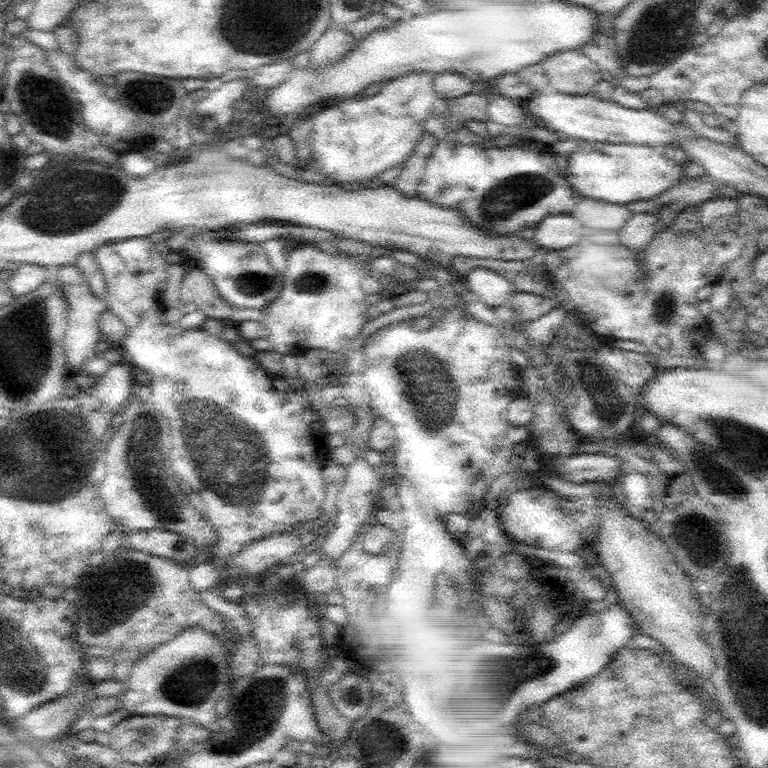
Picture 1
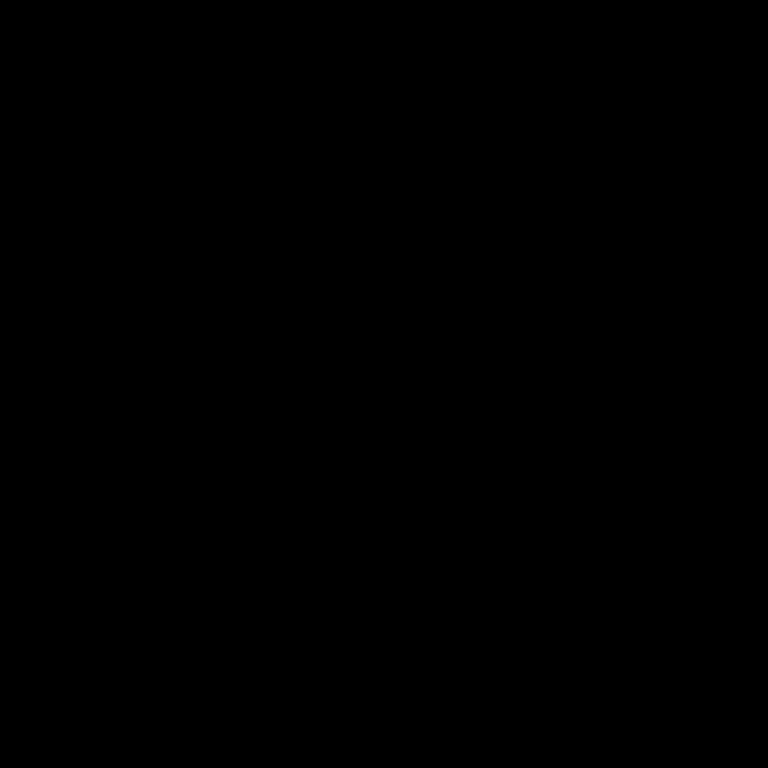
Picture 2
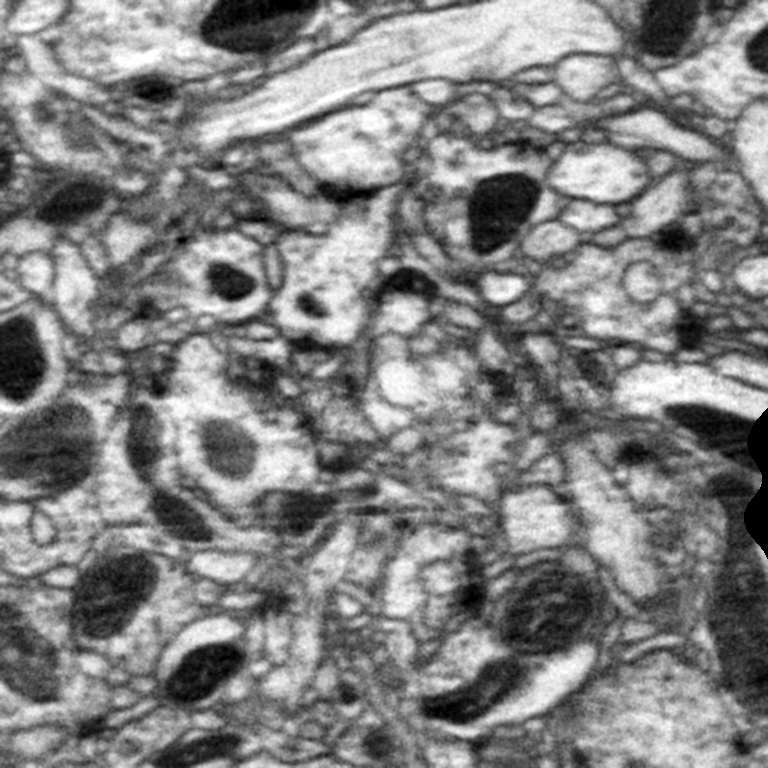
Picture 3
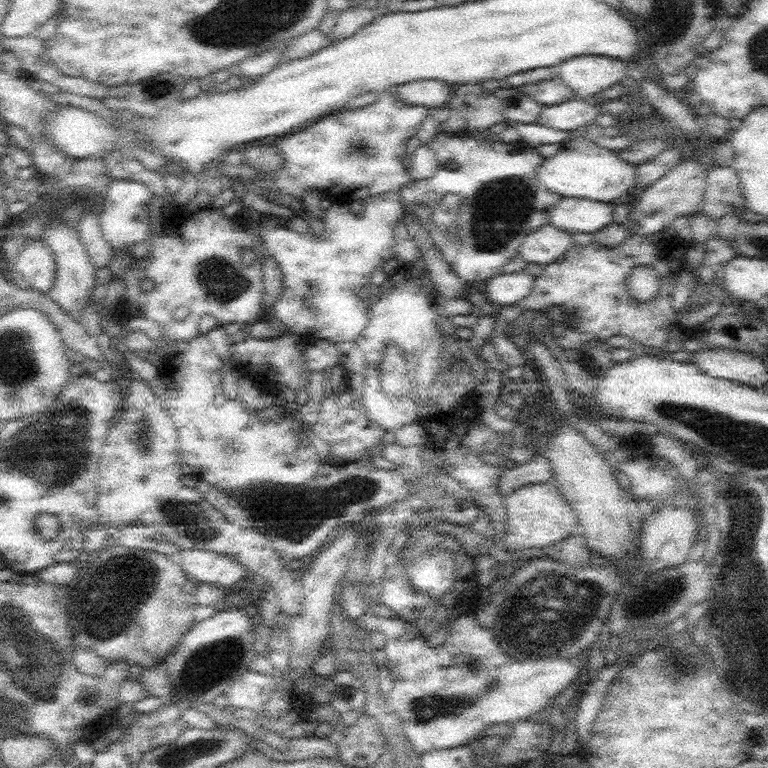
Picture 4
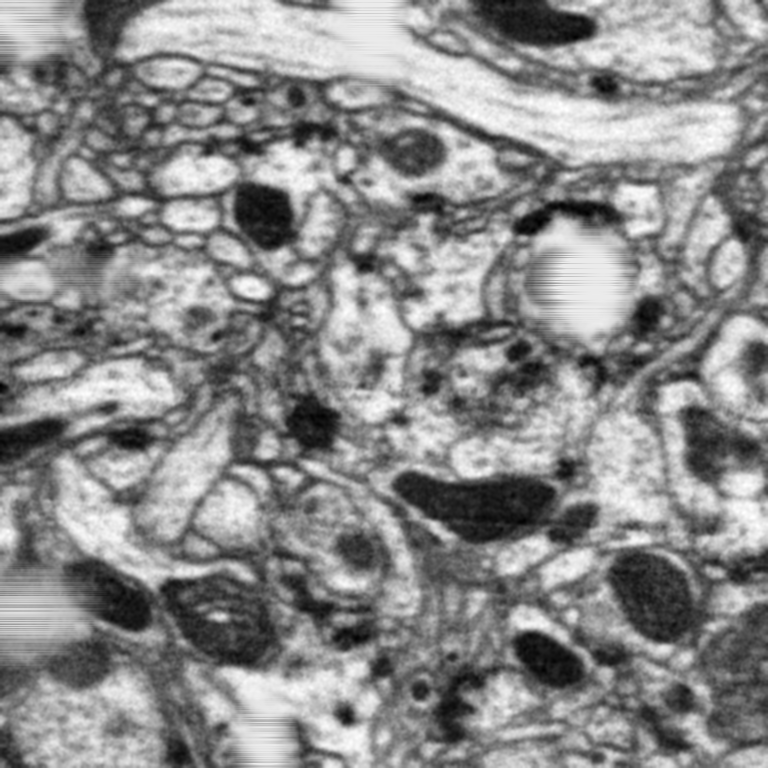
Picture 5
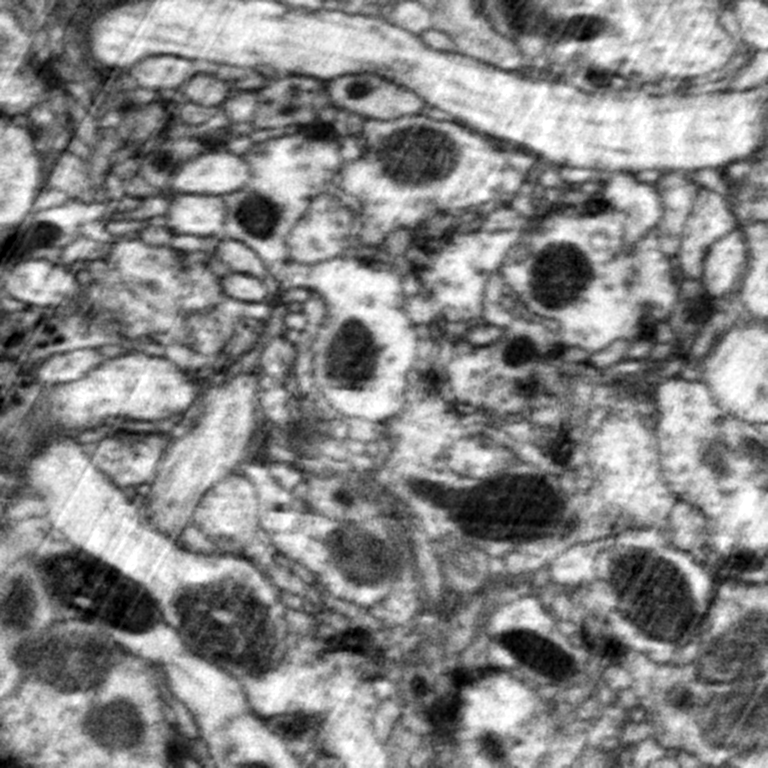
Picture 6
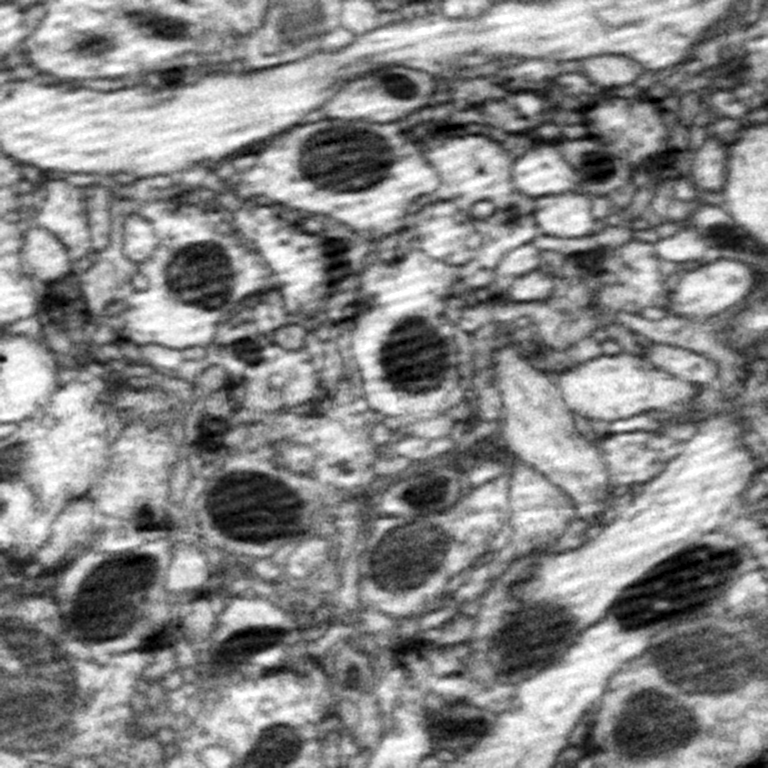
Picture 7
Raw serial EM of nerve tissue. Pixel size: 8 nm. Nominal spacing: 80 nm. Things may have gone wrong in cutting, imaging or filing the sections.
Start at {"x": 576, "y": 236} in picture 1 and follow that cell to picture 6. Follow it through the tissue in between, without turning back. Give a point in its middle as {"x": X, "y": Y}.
{"x": 241, "y": 259}

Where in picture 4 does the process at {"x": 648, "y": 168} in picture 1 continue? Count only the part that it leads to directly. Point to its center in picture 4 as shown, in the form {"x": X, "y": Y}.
{"x": 582, "y": 170}

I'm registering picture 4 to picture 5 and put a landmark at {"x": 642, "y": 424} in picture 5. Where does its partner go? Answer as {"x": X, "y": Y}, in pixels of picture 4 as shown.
{"x": 125, "y": 424}

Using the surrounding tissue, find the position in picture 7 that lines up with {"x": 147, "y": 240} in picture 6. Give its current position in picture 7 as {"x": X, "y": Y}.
{"x": 620, "y": 240}

